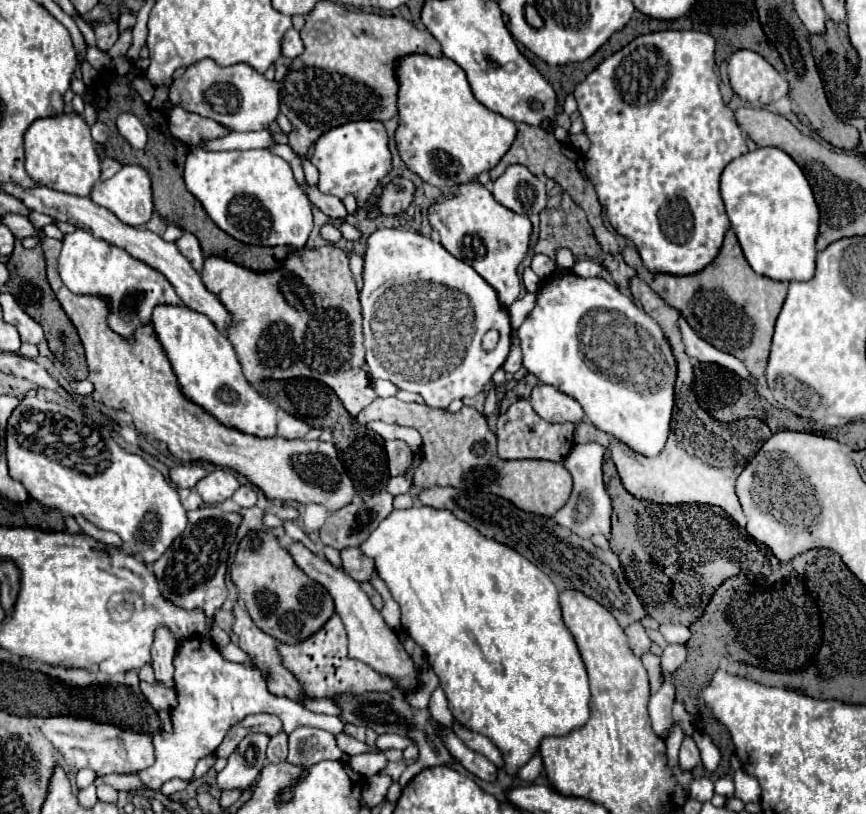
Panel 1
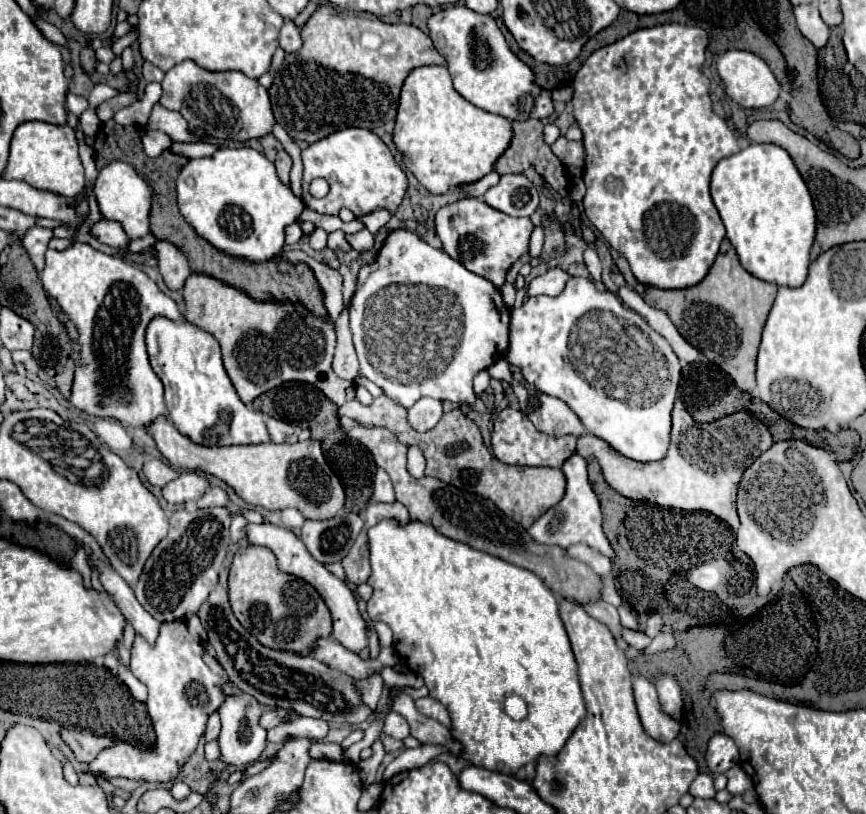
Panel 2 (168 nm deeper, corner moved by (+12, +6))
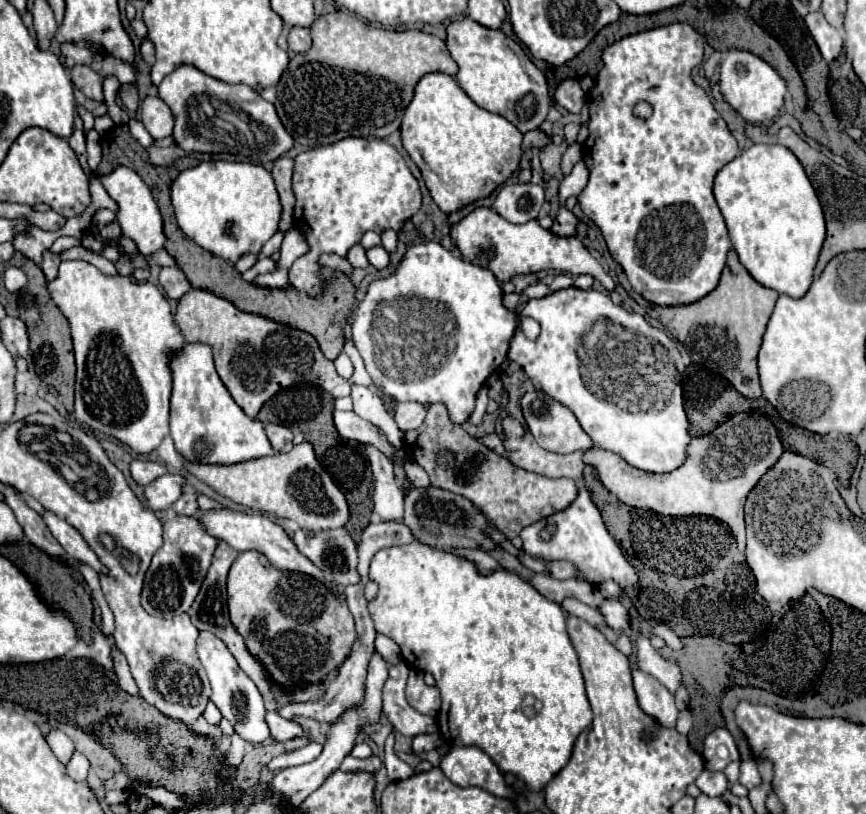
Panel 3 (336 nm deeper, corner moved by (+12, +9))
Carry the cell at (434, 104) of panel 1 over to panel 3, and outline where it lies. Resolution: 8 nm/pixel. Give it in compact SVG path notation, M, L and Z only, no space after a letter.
M432 72L420 78L414 90L414 98L404 112L400 130L404 150L420 168L426 188L442 212L456 212L464 204L488 196L518 170L522 158L522 132L506 118L476 106L450 74Z

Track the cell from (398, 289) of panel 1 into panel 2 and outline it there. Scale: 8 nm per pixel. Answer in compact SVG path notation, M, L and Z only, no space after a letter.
M402 229L392 231L388 235L388 239L384 241L384 247L378 253L376 261L372 265L364 265L360 269L358 287L356 287L356 293L354 293L352 303L350 303L350 331L352 331L356 355L358 355L358 361L360 361L360 373L364 377L368 377L370 381L374 381L390 399L394 399L396 403L400 403L406 409L412 407L422 397L432 397L432 399L438 399L438 401L452 401L452 403L458 403L458 405L470 405L472 407L474 401L476 401L476 395L472 391L472 379L478 371L488 369L492 363L496 363L498 359L502 359L506 355L506 349L508 349L508 323L510 323L510 309L502 301L500 291L488 279L468 271L462 263L454 261L448 253L430 247L426 241L422 241L412 231L402 231Z

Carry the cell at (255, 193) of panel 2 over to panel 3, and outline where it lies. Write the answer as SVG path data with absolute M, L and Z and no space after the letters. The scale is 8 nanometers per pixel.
M226 160L200 162L180 172L170 194L182 232L198 246L228 262L238 262L238 258L248 252L260 252L280 224L282 202L276 194L272 174L262 164Z

